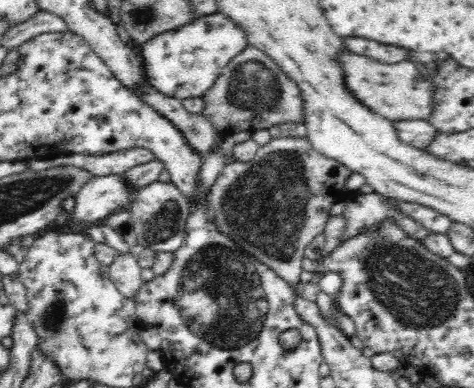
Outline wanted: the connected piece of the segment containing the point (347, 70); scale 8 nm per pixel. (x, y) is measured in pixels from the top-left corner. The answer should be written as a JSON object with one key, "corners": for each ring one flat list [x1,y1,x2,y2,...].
{"corners":[[346,48,341,50,339,61,345,75,345,88,375,114,392,121,409,119,429,121,429,114,433,114,433,81,424,75,425,69,417,68,418,64,408,60,397,64,385,64,371,60,363,54,349,52]]}

